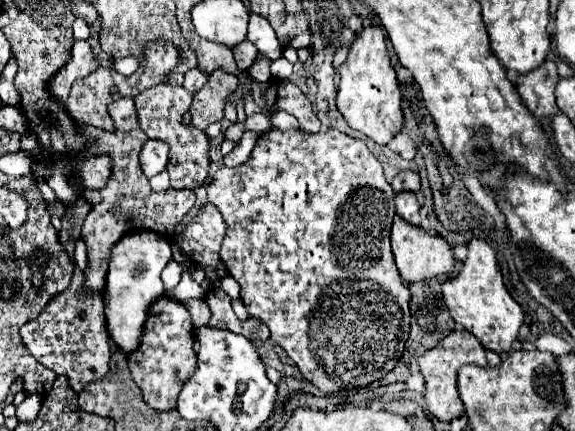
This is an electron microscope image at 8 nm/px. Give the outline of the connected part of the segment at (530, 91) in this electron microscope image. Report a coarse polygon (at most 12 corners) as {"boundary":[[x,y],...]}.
{"boundary":[[557,63],[517,77],[517,91],[525,107],[537,117],[559,113],[555,85]]}

